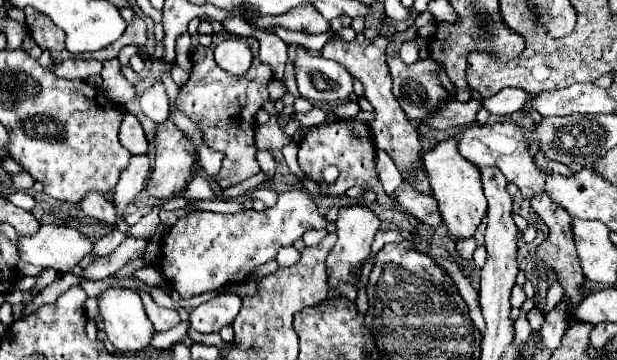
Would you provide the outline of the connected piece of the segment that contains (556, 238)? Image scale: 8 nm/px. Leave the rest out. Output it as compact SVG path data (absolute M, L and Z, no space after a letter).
M541 193L541 195L537 195L533 201L531 201L531 207L533 207L533 211L543 219L543 223L549 227L549 237L545 239L545 243L543 245L539 245L537 247L537 259L545 265L545 267L549 267L549 269L553 269L555 273L557 273L557 279L563 283L563 287L565 287L565 293L571 297L571 301L573 301L573 307L577 307L579 305L579 301L581 301L581 297L585 297L581 291L583 291L583 287L581 287L581 283L583 283L583 271L581 271L581 265L579 265L579 259L577 259L577 251L575 251L575 247L573 247L573 231L571 231L571 221L573 221L573 217L569 217L569 213L567 211L563 211L557 203L553 203L545 193Z

